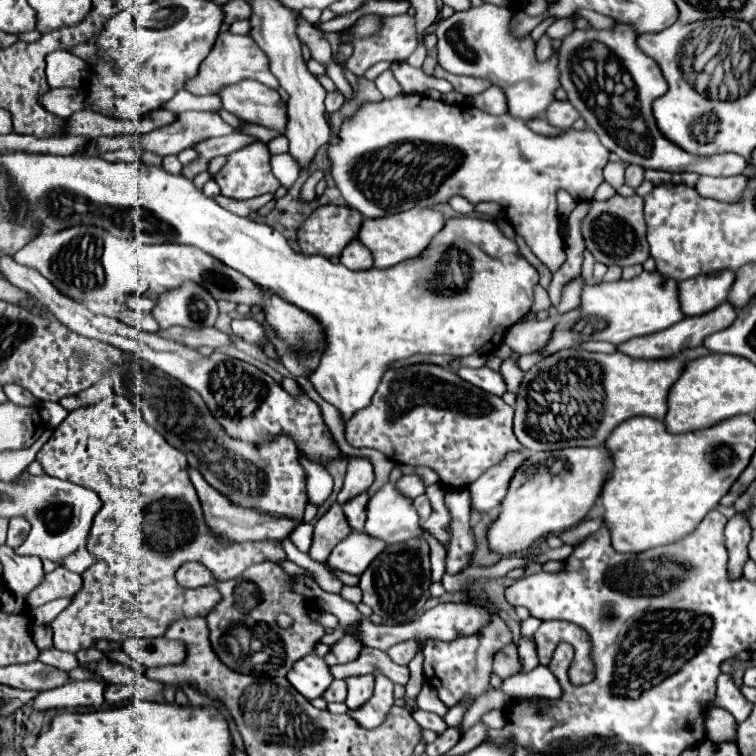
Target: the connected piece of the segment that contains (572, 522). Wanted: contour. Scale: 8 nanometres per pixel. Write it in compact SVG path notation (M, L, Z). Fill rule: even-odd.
M606 446L530 452L510 482L500 516L488 530L490 548L508 556L526 550L540 536L560 534L576 526L598 500L612 468L612 456Z

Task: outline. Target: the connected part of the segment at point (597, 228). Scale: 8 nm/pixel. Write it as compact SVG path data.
M612 196L606 202L594 202L592 208L582 224L582 234L586 240L586 248L592 252L596 262L602 262L606 266L632 266L632 264L644 264L644 260L650 256L650 248L646 242L646 222L644 222L644 200L640 196Z

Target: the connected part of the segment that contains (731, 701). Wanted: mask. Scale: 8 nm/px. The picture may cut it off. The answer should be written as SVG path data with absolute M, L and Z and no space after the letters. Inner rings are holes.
M720 674L716 682L716 698L710 702L712 708L724 708L728 710L736 722L740 724L746 720L752 712L752 704L744 700L742 692L738 692L738 686L734 684L734 678L730 674Z

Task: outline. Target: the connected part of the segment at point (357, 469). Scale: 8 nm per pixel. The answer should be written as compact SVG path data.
M348 456L348 470L344 478L344 488L338 494L338 502L344 504L346 500L362 494L372 486L372 482L374 482L374 466L370 458Z

